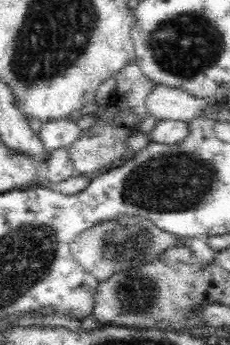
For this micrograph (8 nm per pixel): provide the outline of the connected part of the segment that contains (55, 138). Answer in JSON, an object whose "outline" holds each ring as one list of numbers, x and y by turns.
{"outline":[[61,117,42,122,39,138,42,140,44,151,50,153,63,145,69,147,79,138,82,131,75,121]]}

